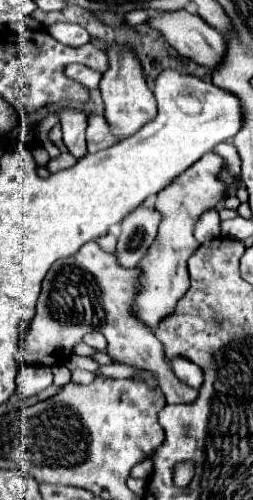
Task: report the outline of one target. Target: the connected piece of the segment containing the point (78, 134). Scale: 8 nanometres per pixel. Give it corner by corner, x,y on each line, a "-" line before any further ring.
63,110
61,112
61,126
63,126
63,142
69,152
79,160
87,154
85,146
85,128
87,116
79,110

